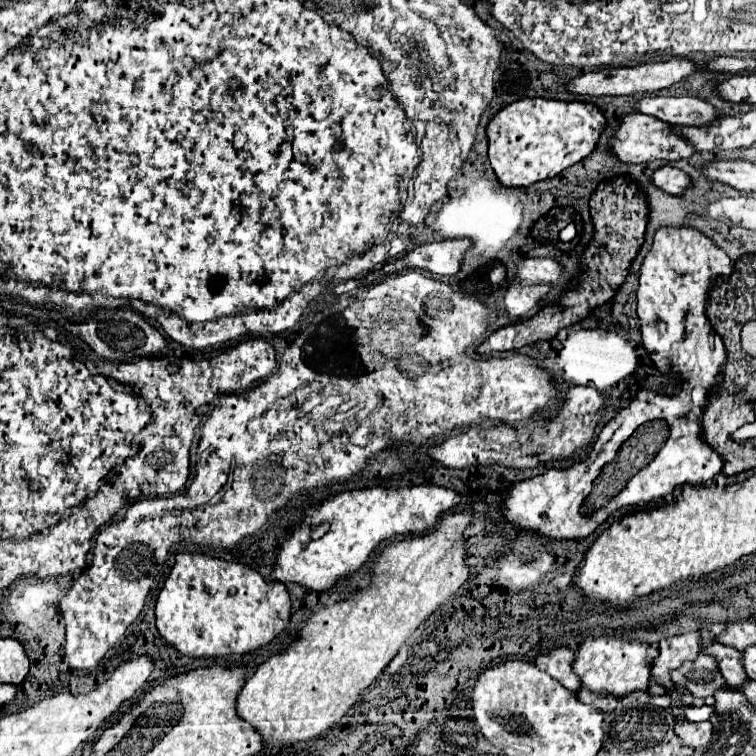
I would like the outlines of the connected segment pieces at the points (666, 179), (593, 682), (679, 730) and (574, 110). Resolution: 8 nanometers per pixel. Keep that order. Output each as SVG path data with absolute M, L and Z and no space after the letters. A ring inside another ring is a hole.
M670 165L660 167L654 175L652 175L652 183L660 189L666 191L670 195L682 195L684 189L690 187L690 179L684 175L684 171L674 169Z
M588 637L578 645L572 669L590 691L594 691L594 693L608 691L614 697L622 697L632 691L648 689L650 665L656 655L658 655L658 647L642 643L642 641L624 641L624 639L612 639L612 637Z
M676 723L676 735L690 747L702 747L712 737L712 723Z
M520 99L490 119L486 127L488 161L504 187L528 187L536 181L556 177L560 171L590 155L604 125L604 115L590 103Z

